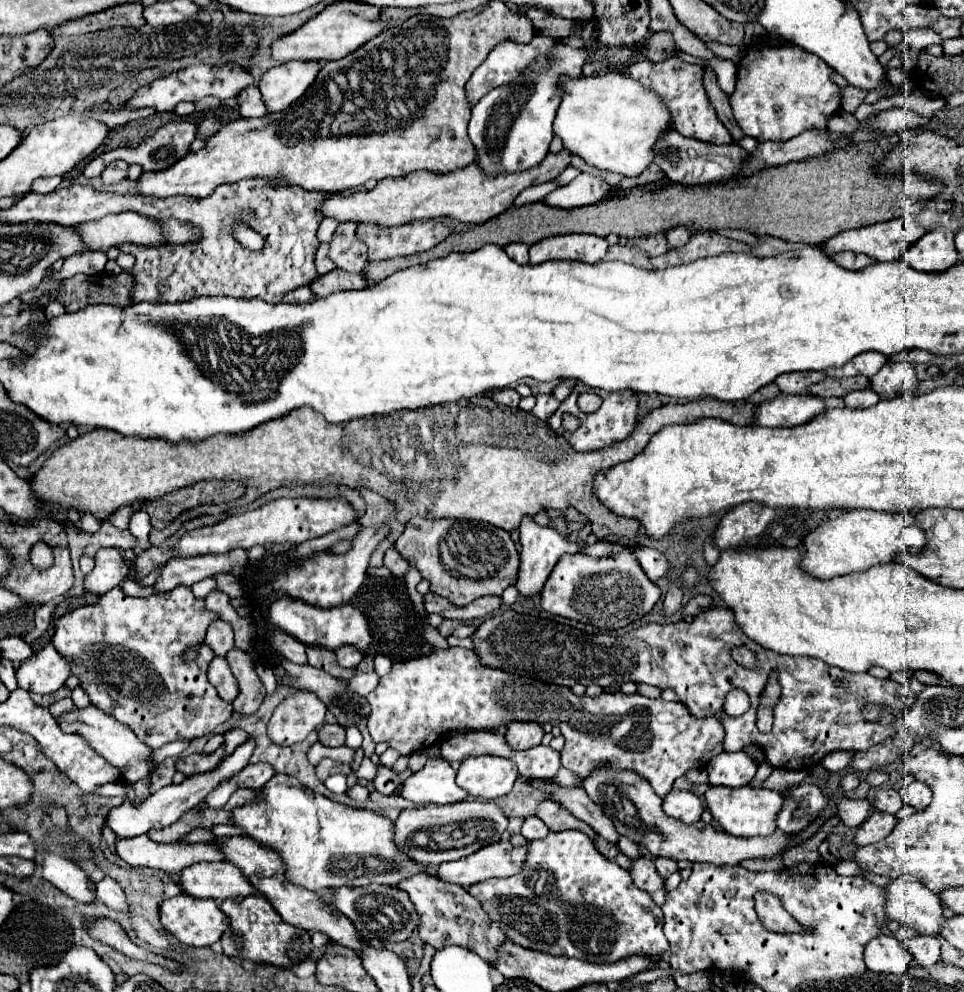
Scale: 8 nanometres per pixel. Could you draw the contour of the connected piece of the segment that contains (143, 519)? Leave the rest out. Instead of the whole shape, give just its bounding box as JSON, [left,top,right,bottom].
[128,510,152,554]

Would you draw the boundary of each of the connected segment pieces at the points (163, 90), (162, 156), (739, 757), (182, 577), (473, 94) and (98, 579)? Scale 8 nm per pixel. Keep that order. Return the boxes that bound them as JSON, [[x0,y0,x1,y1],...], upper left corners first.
[[124,65,254,111],[86,121,196,177],[708,753,756,787],[154,549,248,593],[466,35,554,103],[84,547,128,595]]

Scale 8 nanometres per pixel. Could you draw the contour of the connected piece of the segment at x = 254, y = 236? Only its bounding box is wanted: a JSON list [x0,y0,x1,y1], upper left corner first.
[234,225,264,251]

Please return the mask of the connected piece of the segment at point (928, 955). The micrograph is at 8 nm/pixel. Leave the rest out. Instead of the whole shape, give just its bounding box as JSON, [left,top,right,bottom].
[906,935,940,967]

